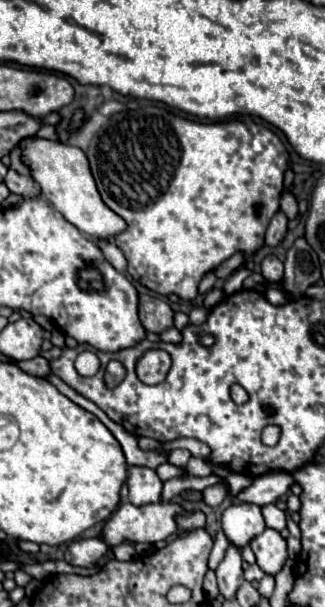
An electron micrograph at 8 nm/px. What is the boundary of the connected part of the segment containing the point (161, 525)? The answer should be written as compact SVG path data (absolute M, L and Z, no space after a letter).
M122 503L110 519L106 519L102 531L100 531L100 539L108 545L108 547L116 547L122 545L124 541L132 541L132 543L158 543L168 539L174 531L176 531L176 519L174 515L180 511L180 505L172 505L172 503L154 503L154 505L144 505L144 507L136 507L132 503Z

